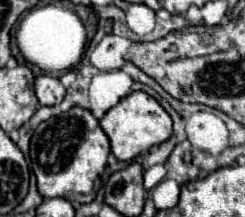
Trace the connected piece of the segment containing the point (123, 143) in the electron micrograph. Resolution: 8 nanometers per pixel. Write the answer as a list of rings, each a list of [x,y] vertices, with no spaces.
[[[131,92],[117,106],[113,106],[103,118],[101,128],[111,140],[111,152],[117,160],[133,160],[135,156],[147,152],[151,146],[165,142],[171,136],[171,116],[163,106],[147,92]]]

